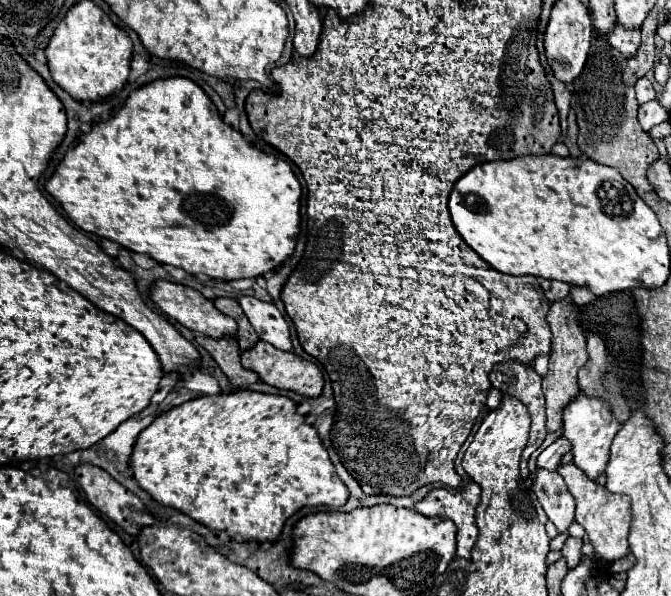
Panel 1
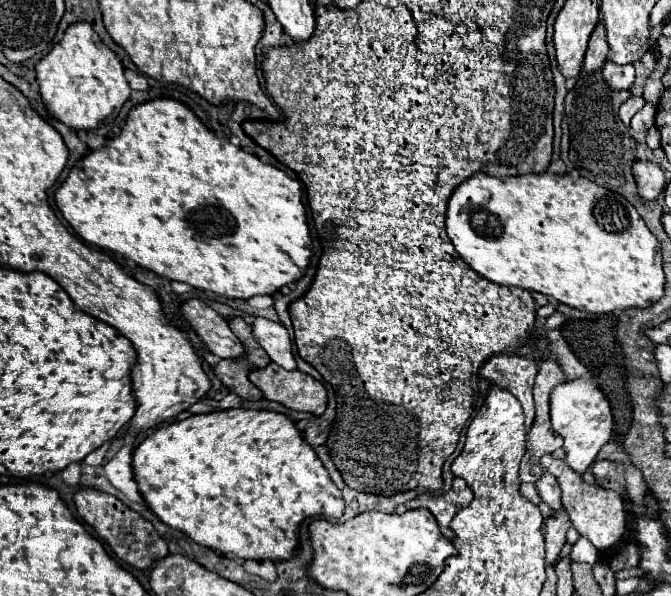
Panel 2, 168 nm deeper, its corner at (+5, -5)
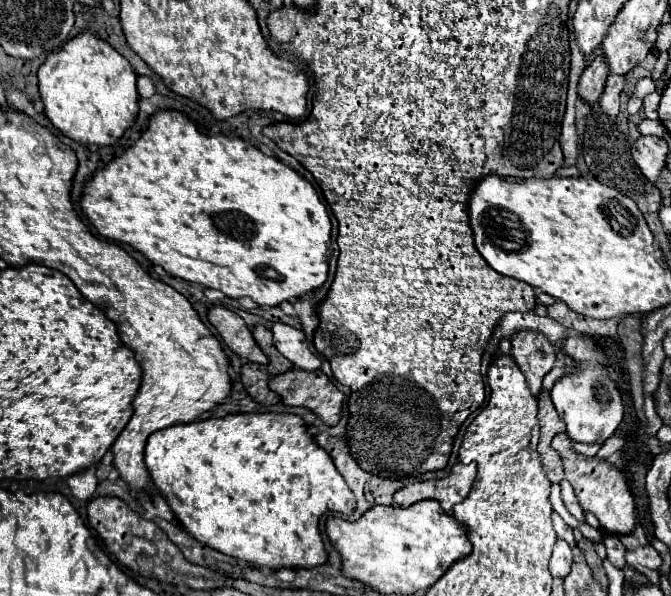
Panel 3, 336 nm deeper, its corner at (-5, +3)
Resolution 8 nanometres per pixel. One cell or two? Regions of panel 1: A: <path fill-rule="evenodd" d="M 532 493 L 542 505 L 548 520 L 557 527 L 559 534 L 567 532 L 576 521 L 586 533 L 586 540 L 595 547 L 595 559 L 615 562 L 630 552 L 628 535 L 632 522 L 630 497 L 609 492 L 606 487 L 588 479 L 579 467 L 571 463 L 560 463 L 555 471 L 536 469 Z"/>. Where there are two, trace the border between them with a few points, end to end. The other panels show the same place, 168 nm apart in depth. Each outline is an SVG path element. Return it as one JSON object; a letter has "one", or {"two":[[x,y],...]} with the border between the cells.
{"A":{"two":[[556,470],[575,503],[573,511],[573,518],[575,520]]}}

